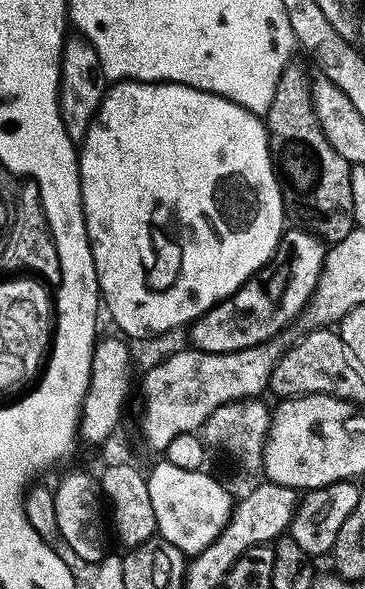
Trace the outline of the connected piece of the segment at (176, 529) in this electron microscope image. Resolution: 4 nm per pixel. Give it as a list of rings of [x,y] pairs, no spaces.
[[[165,458],[160,462],[146,476],[159,539],[178,546],[178,550],[185,554],[206,550],[206,546],[210,546],[210,542],[214,542],[214,538],[218,538],[218,534],[222,534],[228,524],[234,507],[234,496],[214,477],[207,476],[207,471],[183,469],[172,465]]]

